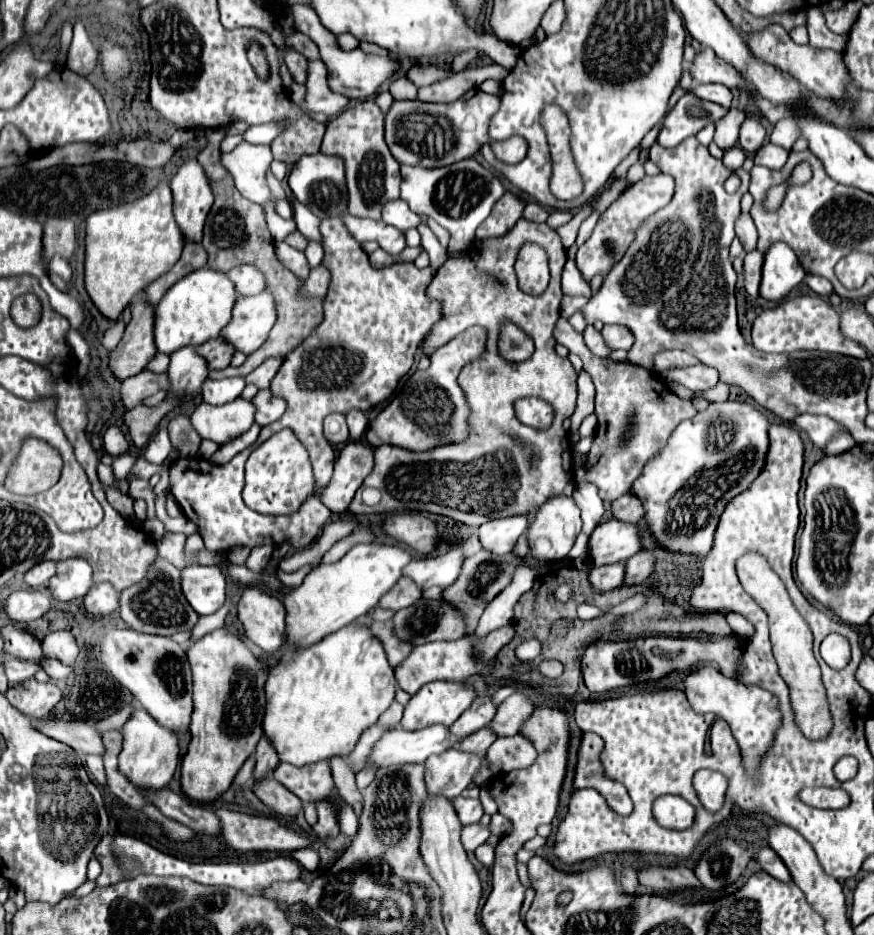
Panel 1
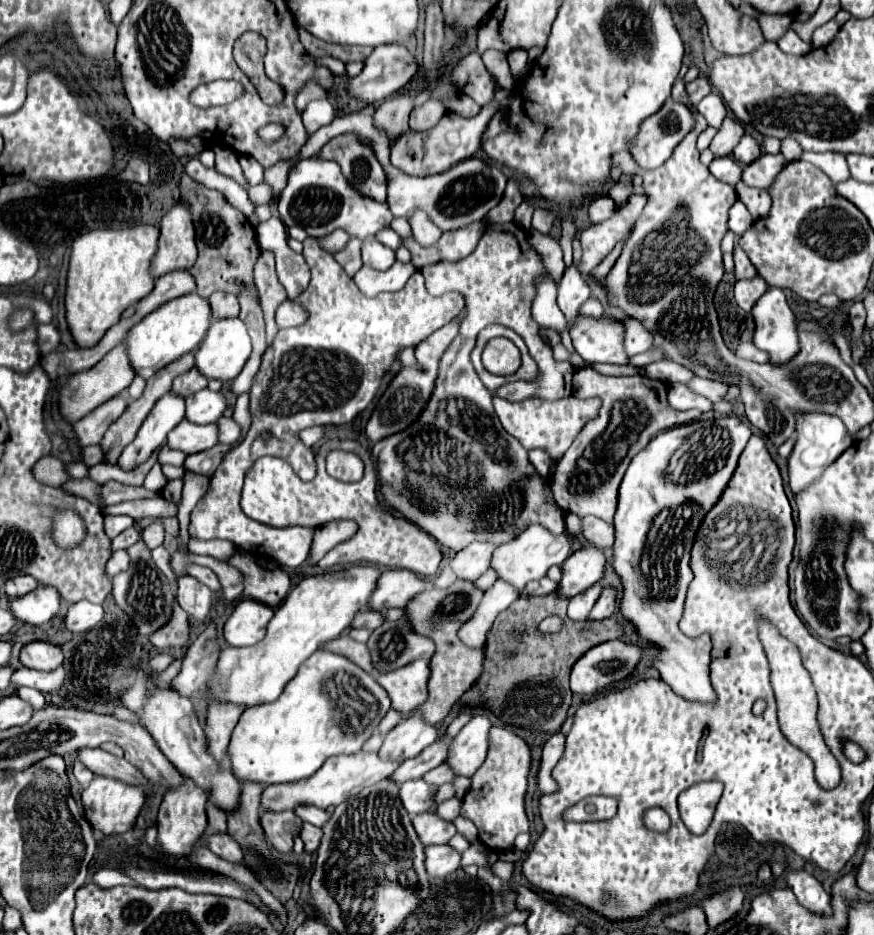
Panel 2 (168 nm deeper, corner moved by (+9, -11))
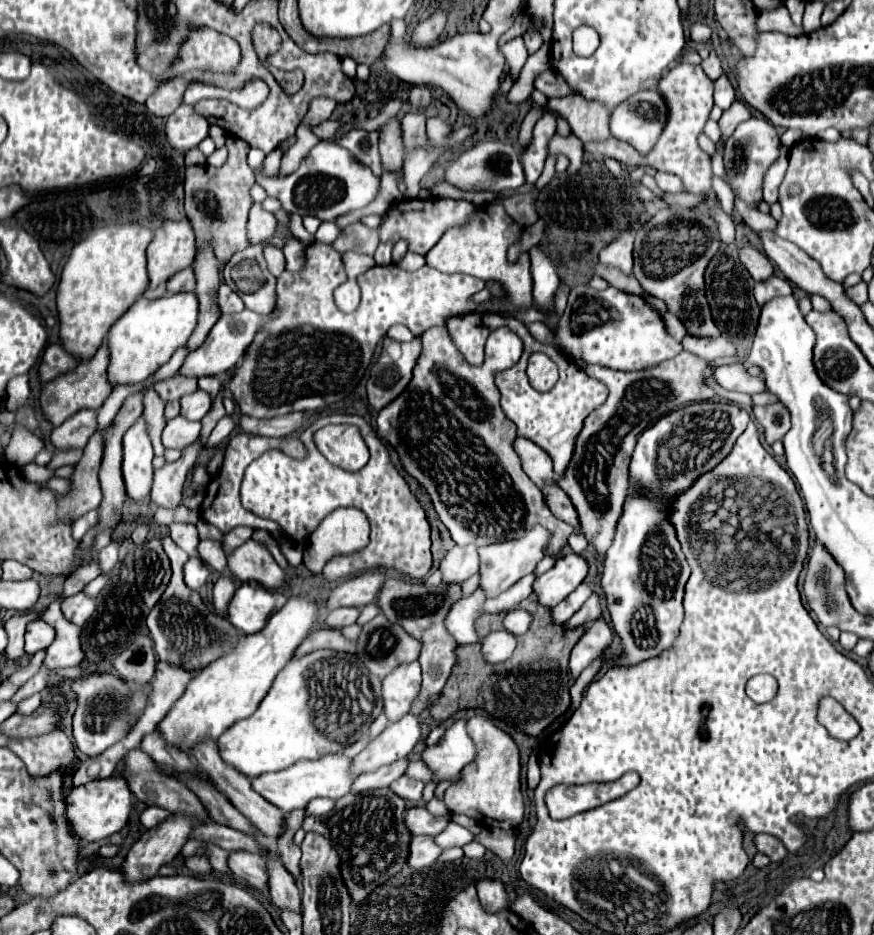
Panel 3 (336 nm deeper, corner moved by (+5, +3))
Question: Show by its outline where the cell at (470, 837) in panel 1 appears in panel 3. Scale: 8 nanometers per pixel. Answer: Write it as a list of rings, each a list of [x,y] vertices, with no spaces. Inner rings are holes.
[[[414,836],[408,844],[410,848],[410,854],[408,854],[408,860],[406,864],[414,870],[422,870],[422,868],[428,868],[442,852],[442,848],[438,848],[434,844],[434,838],[422,838],[422,836]]]

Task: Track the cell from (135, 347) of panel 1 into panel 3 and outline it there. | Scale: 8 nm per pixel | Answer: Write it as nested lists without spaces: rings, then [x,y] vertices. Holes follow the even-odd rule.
[[[102,344],[98,348],[98,352],[92,356],[92,360],[82,362],[72,372],[66,372],[66,374],[54,378],[52,382],[48,382],[42,388],[42,394],[40,394],[40,408],[42,408],[44,418],[48,422],[52,422],[52,426],[60,426],[66,418],[80,412],[82,408],[98,410],[102,406],[102,402],[110,396],[110,384],[108,384],[108,378],[106,378],[106,366],[108,366],[108,346]]]

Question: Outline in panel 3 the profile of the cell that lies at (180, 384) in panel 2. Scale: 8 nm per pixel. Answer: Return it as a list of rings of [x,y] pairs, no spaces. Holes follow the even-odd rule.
[[[172,376],[166,380],[160,380],[154,384],[154,390],[158,392],[158,396],[164,402],[172,402],[172,400],[180,400],[186,394],[192,394],[194,390],[198,390],[198,380],[196,378],[186,378],[186,376]]]

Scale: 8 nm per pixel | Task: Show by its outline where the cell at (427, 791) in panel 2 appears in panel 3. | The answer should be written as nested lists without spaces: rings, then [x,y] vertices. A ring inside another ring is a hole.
[[[400,776],[398,780],[390,784],[390,790],[394,790],[394,794],[398,794],[406,802],[420,802],[422,788],[424,788],[424,782],[408,778],[408,776]]]

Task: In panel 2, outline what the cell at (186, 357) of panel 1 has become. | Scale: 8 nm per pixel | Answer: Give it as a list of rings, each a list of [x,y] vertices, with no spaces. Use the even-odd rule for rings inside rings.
[[[168,390],[152,408],[148,418],[134,442],[130,442],[118,458],[118,464],[124,470],[132,470],[134,466],[146,462],[150,454],[166,442],[166,436],[172,428],[176,428],[186,414],[186,400],[178,396],[174,390]]]

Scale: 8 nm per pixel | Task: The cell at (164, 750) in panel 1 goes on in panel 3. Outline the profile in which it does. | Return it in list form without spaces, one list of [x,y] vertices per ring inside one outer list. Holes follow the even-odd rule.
[[[104,778],[104,780],[88,782],[86,786],[72,788],[72,792],[64,798],[64,802],[66,802],[66,820],[70,824],[70,834],[74,834],[80,846],[84,846],[90,842],[104,840],[126,826],[132,808],[132,794],[124,780]]]

